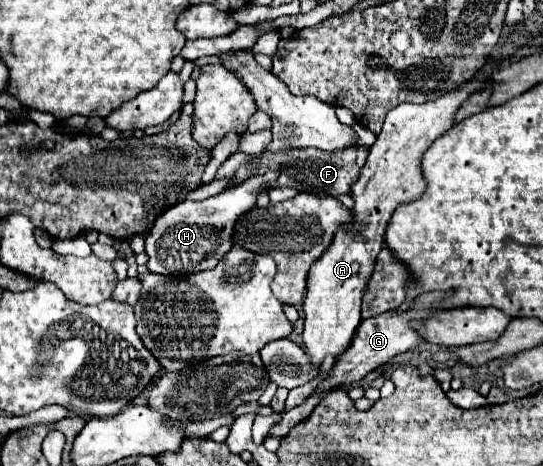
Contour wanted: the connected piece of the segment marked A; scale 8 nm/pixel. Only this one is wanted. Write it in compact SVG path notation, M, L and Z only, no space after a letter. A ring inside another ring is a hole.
M483 69L483 77L467 81L439 99L423 105L403 103L387 113L383 131L377 135L377 141L369 149L365 167L361 169L357 181L351 185L351 197L355 201L351 209L353 225L337 229L333 245L329 245L329 249L325 249L325 253L313 263L313 269L309 269L307 295L303 303L303 343L307 355L315 365L321 365L327 355L341 355L349 347L355 329L361 323L361 297L365 293L369 277L373 275L377 253L383 249L385 227L399 205L415 201L423 195L425 179L421 173L421 155L437 137L441 137L451 127L459 105L483 87L485 75L489 73Z

